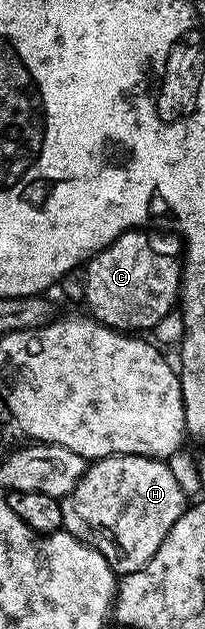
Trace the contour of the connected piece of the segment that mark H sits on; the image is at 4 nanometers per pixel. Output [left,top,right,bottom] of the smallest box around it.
[60,454,188,576]

